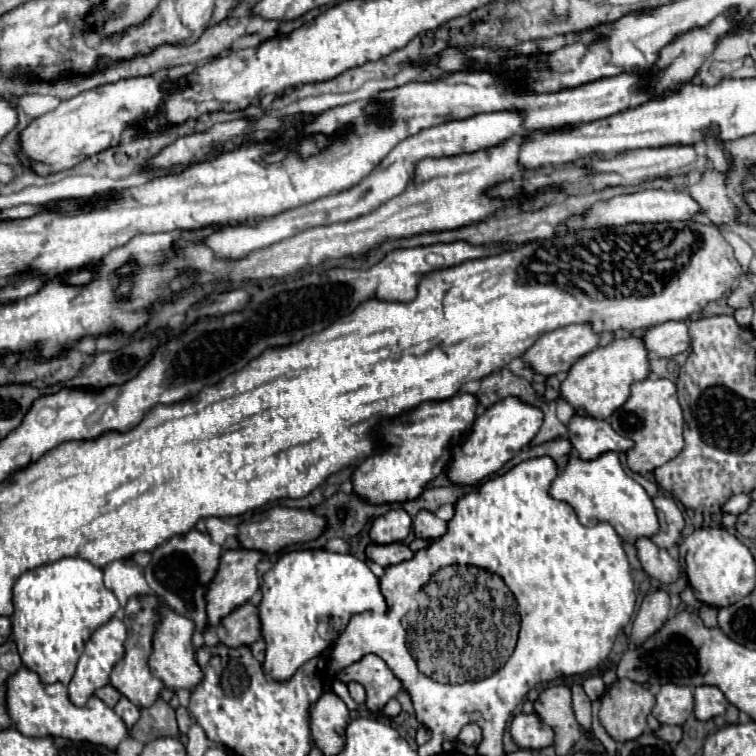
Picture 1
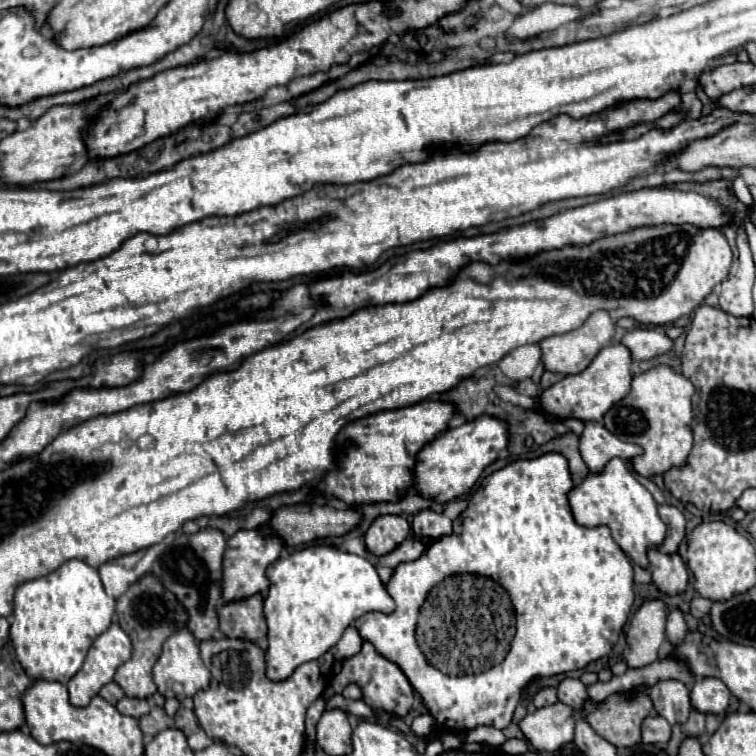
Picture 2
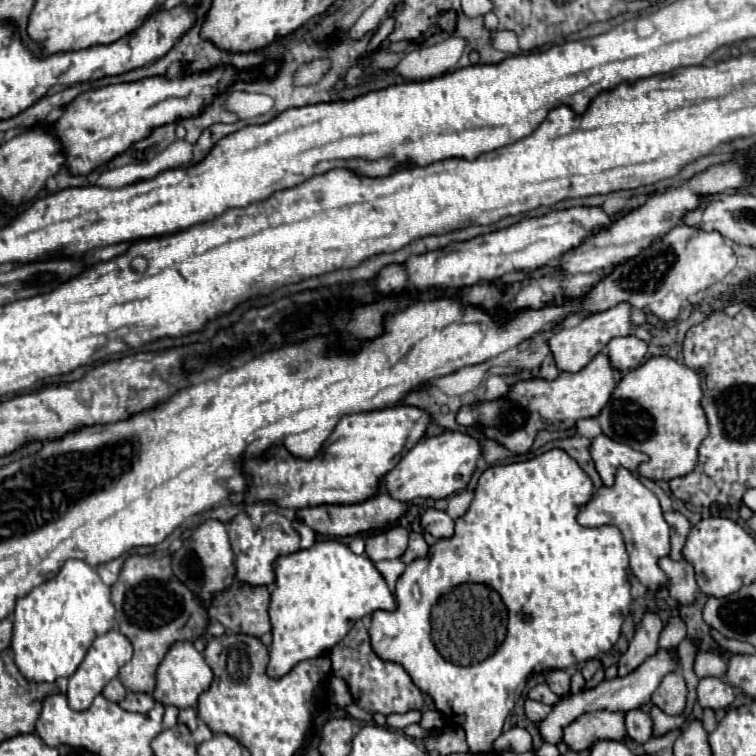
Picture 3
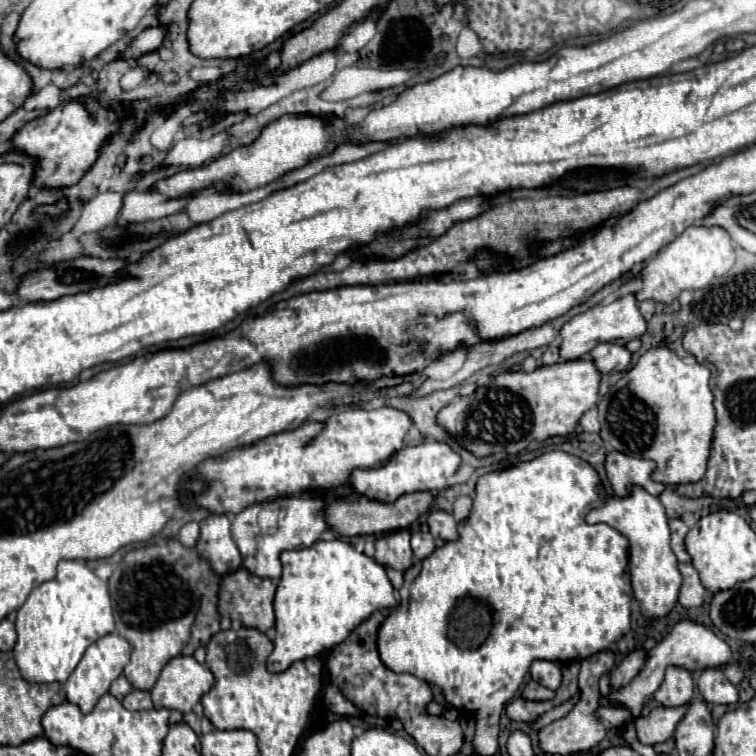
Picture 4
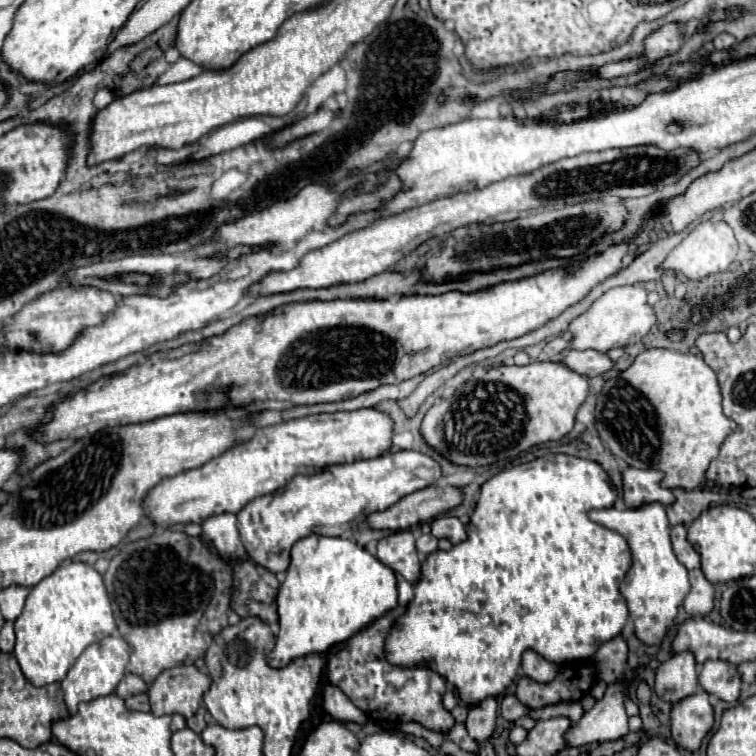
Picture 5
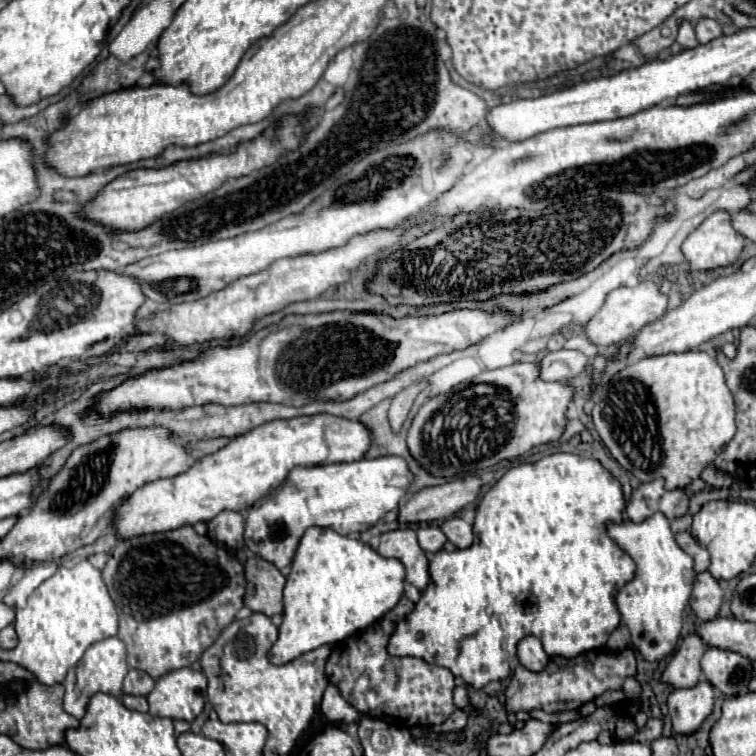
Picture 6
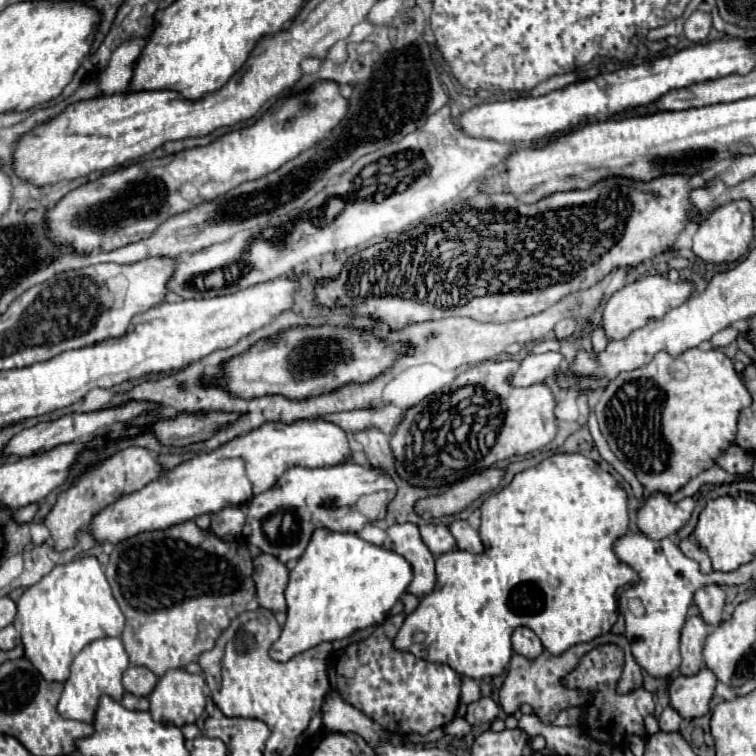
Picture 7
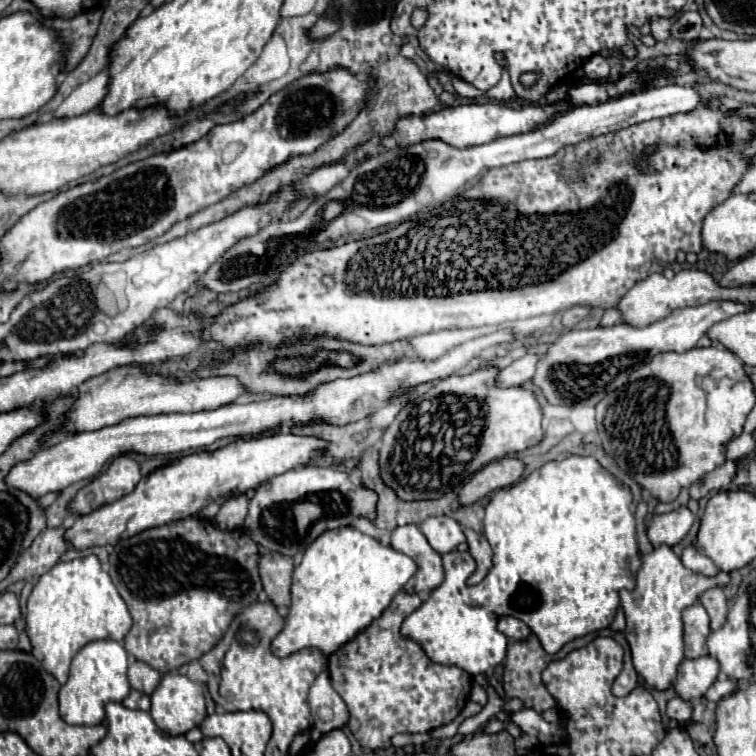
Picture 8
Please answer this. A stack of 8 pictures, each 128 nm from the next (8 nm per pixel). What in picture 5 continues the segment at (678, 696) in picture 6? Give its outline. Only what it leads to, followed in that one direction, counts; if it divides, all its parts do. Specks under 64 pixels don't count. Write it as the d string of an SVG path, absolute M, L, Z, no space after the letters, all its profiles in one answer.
M706 692L692 694L674 704L670 714L670 730L678 748L684 748L686 752L696 752L712 726L714 712Z

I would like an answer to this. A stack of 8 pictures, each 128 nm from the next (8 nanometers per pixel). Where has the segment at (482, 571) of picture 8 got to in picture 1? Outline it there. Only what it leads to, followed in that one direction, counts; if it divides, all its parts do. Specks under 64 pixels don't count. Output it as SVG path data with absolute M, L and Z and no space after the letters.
M418 512L418 516L414 518L414 534L416 538L424 538L424 540L434 540L446 534L446 522L436 518L432 512Z

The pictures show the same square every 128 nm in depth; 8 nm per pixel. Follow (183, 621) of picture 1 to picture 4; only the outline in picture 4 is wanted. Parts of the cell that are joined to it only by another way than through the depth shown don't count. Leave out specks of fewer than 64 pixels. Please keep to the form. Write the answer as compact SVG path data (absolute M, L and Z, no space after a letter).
M176 656L162 668L156 686L152 688L154 708L190 712L212 684L214 676L208 666L196 662L194 656Z

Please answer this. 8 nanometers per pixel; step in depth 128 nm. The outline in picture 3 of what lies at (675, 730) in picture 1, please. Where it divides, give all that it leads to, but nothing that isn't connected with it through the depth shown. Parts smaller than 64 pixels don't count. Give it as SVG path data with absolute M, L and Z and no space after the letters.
M630 710L626 714L626 728L628 728L628 736L636 742L646 744L652 738L652 720L642 710Z

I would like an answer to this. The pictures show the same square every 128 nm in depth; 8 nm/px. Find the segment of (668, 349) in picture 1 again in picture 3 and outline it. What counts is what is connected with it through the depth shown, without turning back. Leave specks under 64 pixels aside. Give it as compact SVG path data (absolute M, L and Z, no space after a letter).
M618 336L608 342L608 356L616 370L632 370L640 366L642 358L648 352L648 342L638 336Z

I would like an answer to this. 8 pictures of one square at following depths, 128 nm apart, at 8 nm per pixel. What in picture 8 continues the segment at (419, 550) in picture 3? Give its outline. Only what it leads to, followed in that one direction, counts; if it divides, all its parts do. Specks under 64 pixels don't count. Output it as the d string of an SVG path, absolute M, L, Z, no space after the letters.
M436 516L436 518L426 518L420 524L420 532L426 536L426 540L430 542L430 546L438 552L438 554L446 554L458 548L458 544L464 542L464 528L448 518L448 516Z

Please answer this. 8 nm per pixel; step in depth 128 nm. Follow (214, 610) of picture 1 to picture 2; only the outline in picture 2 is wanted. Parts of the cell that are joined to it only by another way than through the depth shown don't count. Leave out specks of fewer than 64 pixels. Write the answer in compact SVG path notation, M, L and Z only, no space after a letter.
M254 528L254 530L240 530L232 538L228 538L226 552L224 552L224 588L222 588L222 602L228 600L242 600L254 596L258 592L268 590L268 580L264 576L270 562L280 556L284 542L278 536L270 536L270 528Z

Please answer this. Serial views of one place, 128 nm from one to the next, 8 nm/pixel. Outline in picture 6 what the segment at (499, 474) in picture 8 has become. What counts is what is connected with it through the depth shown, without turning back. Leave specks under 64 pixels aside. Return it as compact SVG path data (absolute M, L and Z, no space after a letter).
M466 476L460 480L446 482L442 486L430 486L416 492L406 504L398 508L400 524L418 524L446 520L454 516L460 508L470 504L480 490L480 480L476 476Z

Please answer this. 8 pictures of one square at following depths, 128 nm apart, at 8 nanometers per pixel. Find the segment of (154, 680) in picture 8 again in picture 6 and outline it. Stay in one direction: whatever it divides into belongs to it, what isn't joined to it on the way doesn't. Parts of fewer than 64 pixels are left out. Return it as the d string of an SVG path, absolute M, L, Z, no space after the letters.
M128 670L126 678L124 678L124 694L134 694L134 696L146 696L150 690L154 688L154 680L140 670Z

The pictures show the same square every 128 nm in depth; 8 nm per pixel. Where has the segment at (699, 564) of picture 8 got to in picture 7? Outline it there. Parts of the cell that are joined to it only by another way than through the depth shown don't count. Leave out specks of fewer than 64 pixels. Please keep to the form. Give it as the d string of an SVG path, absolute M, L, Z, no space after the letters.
M684 538L684 540L680 542L680 550L682 550L688 558L694 558L694 560L700 564L700 572L704 572L704 574L710 574L710 572L712 572L710 556L708 556L692 538Z

